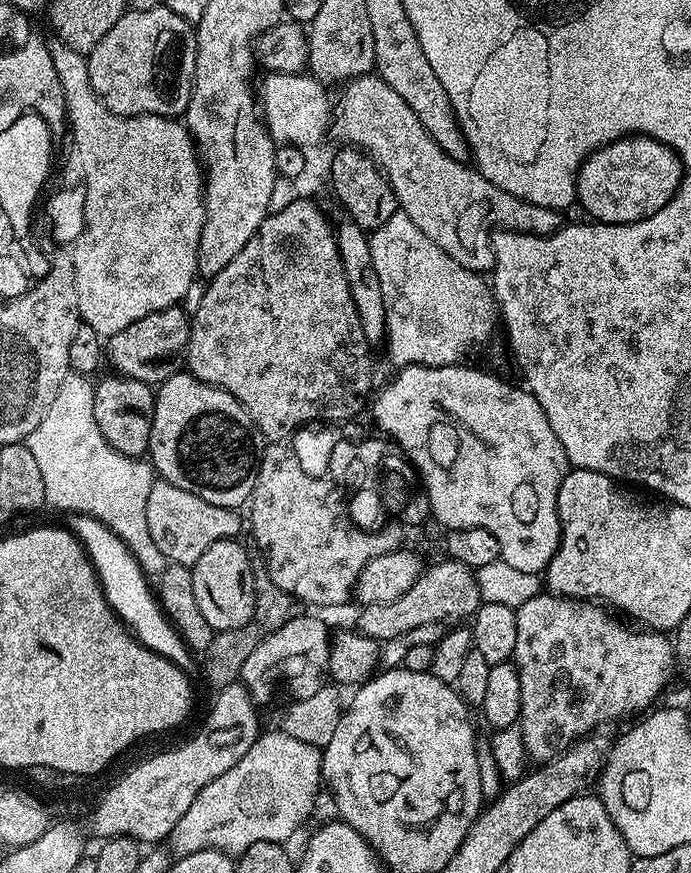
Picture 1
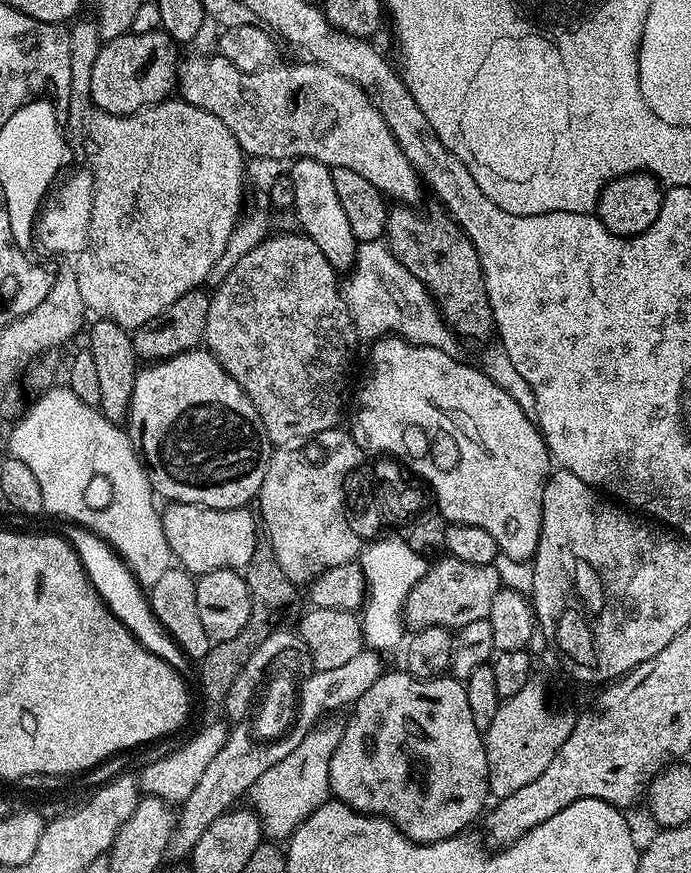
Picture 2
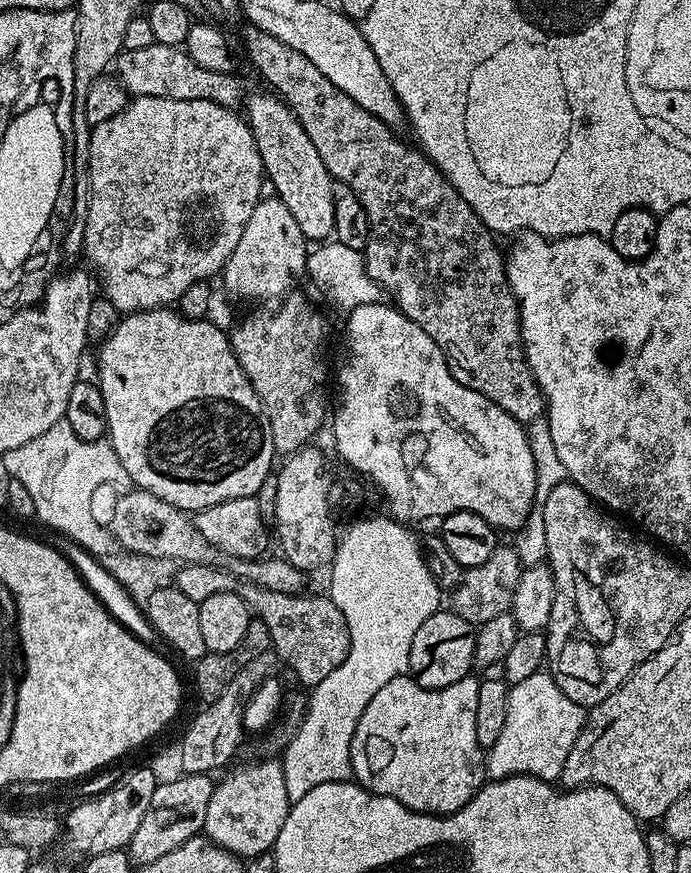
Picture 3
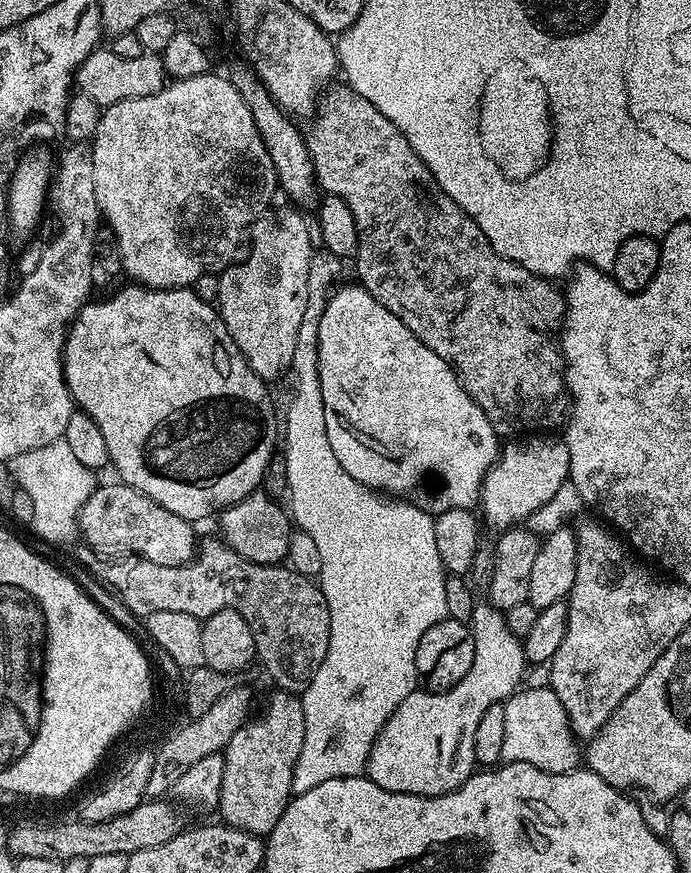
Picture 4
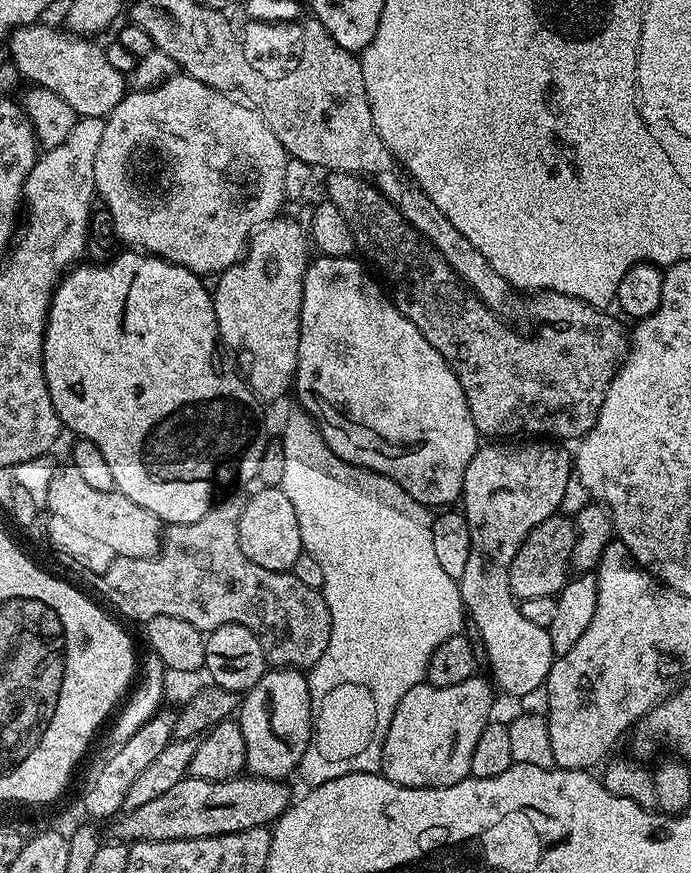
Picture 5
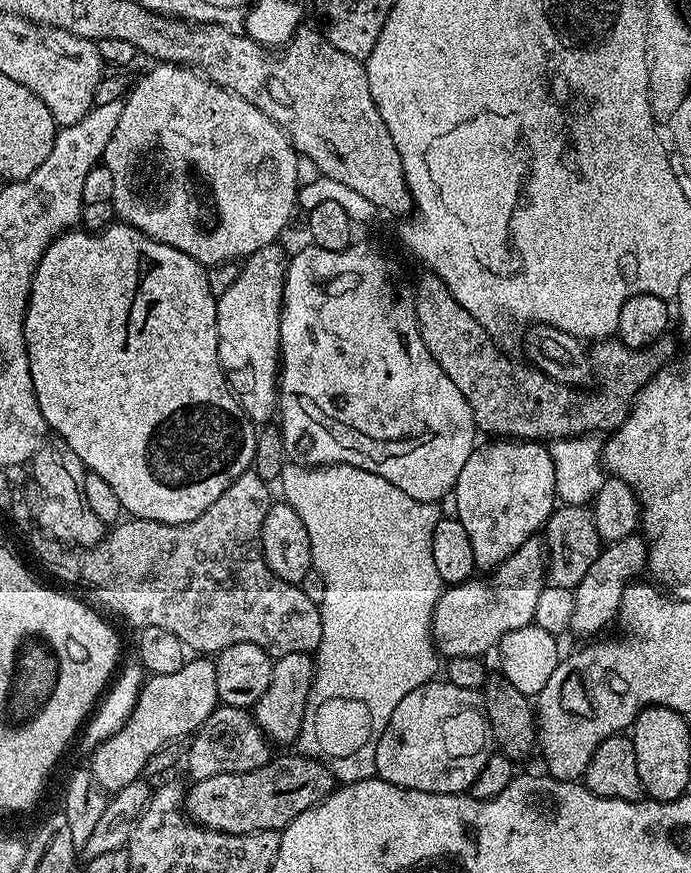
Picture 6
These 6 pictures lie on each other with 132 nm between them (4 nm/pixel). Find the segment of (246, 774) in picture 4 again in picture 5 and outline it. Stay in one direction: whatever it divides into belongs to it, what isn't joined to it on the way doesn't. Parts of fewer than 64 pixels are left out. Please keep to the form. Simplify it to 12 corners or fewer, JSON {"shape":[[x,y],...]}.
{"shape":[[272,668],[243,693],[247,771],[284,780],[312,737],[308,677]]}

